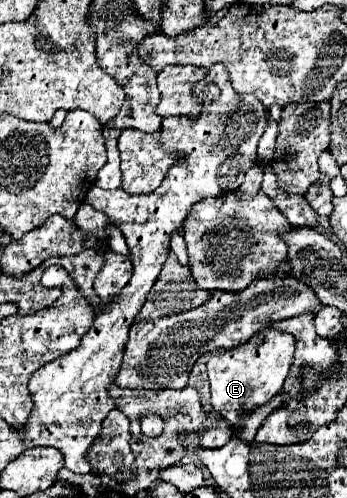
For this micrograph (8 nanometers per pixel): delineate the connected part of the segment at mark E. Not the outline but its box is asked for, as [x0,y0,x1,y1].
[207,322,295,428]

